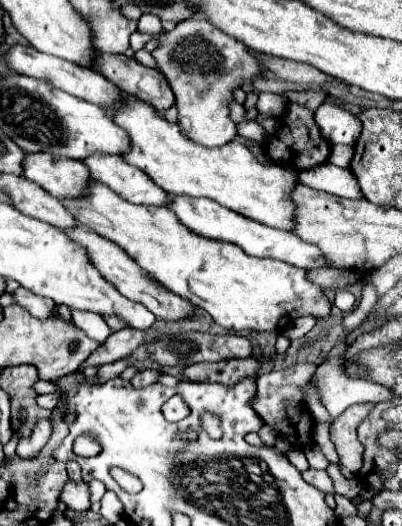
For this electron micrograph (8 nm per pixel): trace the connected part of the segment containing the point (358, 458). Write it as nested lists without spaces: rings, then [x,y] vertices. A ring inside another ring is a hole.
[[[354,404],[340,414],[332,426],[330,436],[340,456],[340,468],[346,478],[354,478],[362,466],[362,444],[356,440],[356,430],[364,418],[368,418],[374,404]]]

